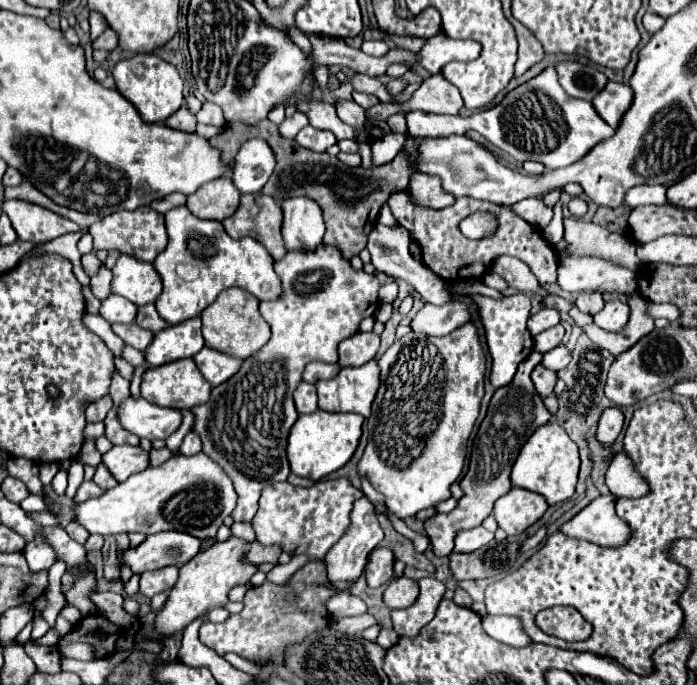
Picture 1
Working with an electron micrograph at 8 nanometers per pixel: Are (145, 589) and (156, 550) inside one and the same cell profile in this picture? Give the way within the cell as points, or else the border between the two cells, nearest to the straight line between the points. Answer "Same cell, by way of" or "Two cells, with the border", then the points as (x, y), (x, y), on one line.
Two cells, with the border (141, 574), (144, 574), (148, 571), (169, 567), (170, 565), (175, 565), (179, 568)

